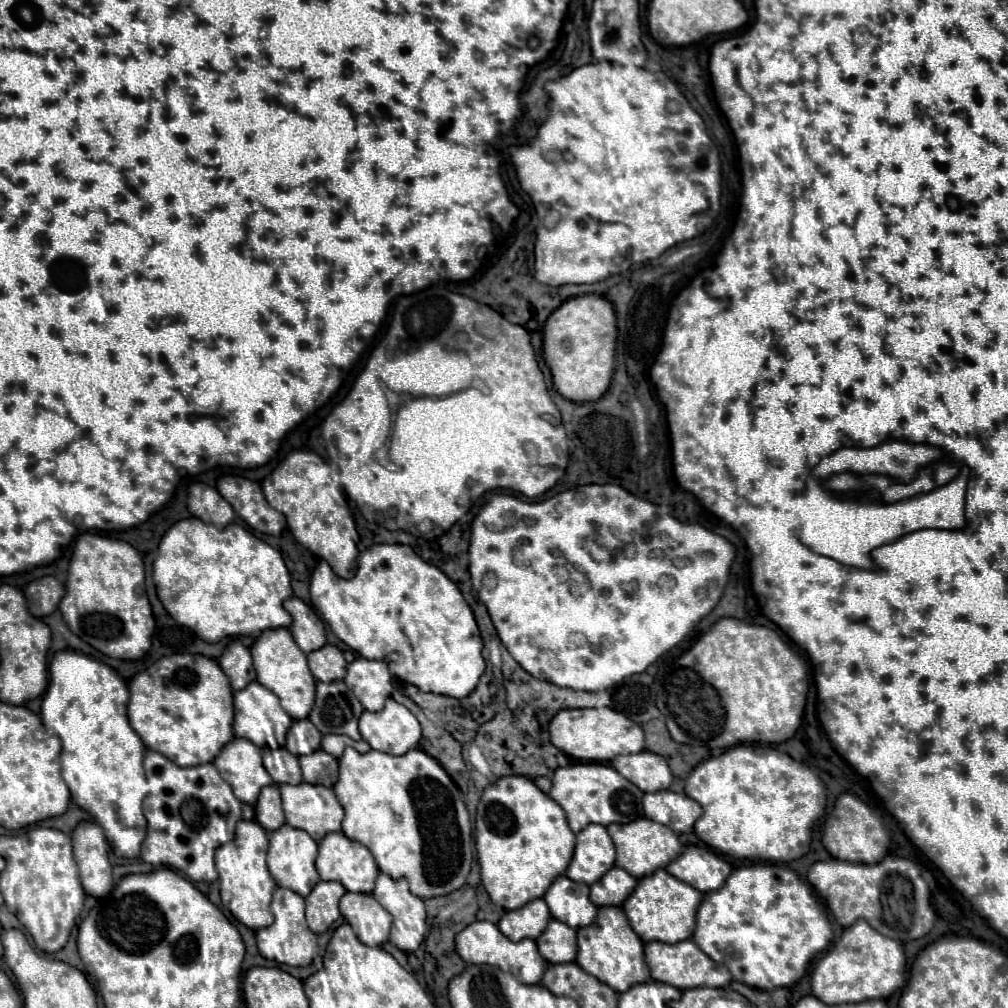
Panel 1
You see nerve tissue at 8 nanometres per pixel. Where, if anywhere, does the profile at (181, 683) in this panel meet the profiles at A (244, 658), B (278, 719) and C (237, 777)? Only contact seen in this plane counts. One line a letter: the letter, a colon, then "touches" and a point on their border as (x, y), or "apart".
A: touches (226, 675)
B: touches (233, 714)
C: touches (222, 748)

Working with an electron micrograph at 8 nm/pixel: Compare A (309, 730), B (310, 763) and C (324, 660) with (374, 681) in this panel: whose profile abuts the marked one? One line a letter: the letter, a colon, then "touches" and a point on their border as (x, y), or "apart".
A: apart
B: apart
C: touches (346, 671)

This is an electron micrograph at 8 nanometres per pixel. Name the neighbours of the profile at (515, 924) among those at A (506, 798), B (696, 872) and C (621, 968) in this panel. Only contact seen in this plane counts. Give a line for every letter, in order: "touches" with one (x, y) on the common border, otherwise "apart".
A: touches (524, 905)
B: apart
C: apart

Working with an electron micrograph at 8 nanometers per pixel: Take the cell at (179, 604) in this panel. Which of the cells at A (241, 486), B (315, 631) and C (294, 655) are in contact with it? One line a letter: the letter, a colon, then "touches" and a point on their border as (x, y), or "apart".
A: touches (245, 525)
B: touches (288, 611)
C: touches (271, 628)

